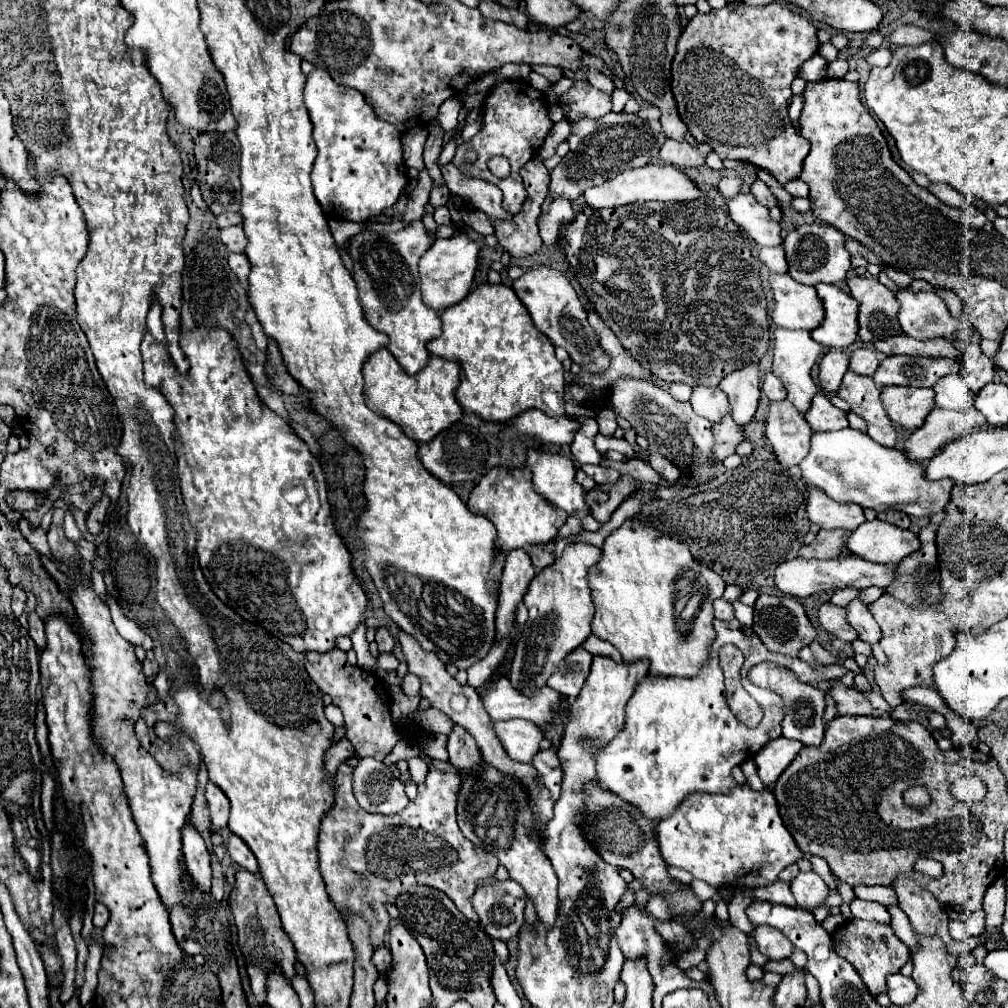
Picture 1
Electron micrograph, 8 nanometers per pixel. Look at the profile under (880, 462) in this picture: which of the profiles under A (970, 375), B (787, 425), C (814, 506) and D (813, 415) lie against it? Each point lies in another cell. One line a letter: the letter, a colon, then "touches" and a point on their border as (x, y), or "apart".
A: apart
B: touches (809, 448)
C: touches (835, 499)
D: touches (831, 430)

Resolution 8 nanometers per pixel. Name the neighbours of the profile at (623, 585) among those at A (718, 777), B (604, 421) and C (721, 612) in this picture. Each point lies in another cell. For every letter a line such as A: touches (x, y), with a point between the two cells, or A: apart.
A: touches (702, 665)
B: apart
C: touches (712, 606)

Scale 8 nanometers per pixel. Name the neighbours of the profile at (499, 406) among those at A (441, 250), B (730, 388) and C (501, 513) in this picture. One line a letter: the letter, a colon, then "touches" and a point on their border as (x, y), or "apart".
A: touches (458, 301)
B: apart
C: apart

